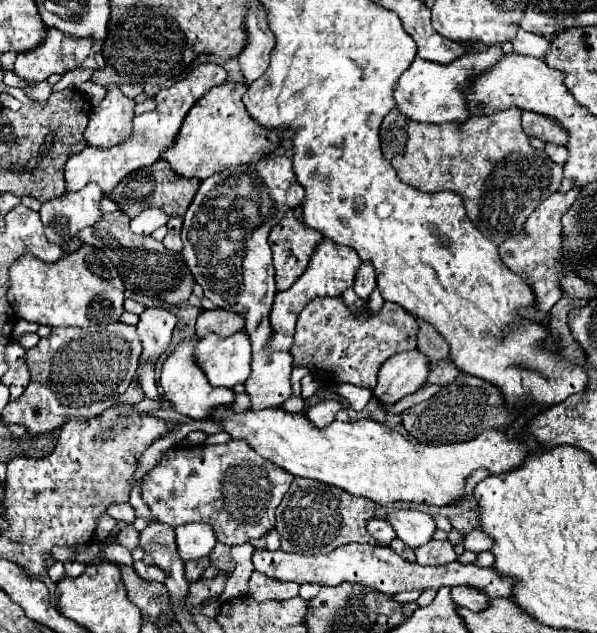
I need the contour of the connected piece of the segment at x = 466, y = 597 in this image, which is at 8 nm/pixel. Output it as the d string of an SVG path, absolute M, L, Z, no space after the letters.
M456 586L452 588L452 600L462 606L462 608L468 608L472 612L482 612L484 606L490 602L490 598L482 592L478 592L476 588L470 588L470 586Z

